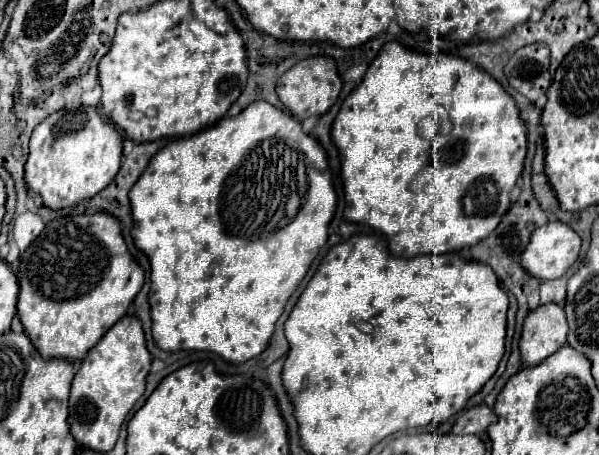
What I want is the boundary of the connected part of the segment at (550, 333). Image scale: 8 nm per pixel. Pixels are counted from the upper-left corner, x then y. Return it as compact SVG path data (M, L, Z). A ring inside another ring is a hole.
M557 303L539 305L529 311L519 339L521 359L525 365L537 365L565 345L569 325L565 309Z

